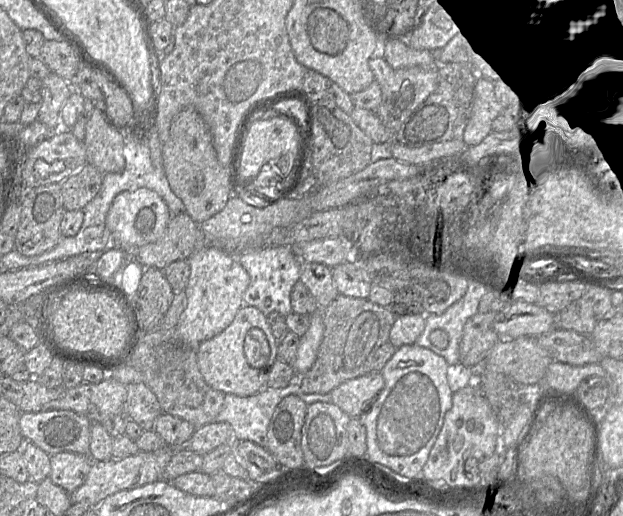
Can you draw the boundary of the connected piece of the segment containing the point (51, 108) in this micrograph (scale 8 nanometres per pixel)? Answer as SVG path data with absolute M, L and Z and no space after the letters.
M50 72L42 79L42 101L37 120L50 128L61 128L60 111L72 90L67 81Z

